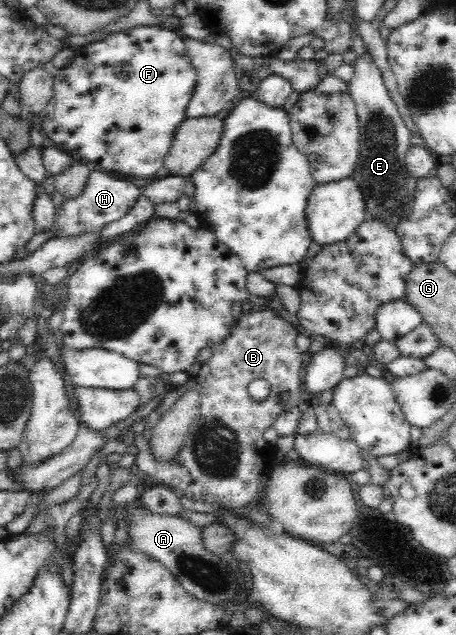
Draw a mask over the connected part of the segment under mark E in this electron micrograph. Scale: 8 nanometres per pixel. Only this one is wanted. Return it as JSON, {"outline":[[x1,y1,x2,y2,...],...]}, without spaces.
{"outline":[[364,46,365,52,355,58,355,74,348,83,351,98,356,104,360,124,360,155,353,179,360,185,364,195,365,210,373,220,383,220,394,229,411,212,417,179,405,168,405,157,411,147,411,133,405,127,397,106,389,96,388,89,373,55]]}

